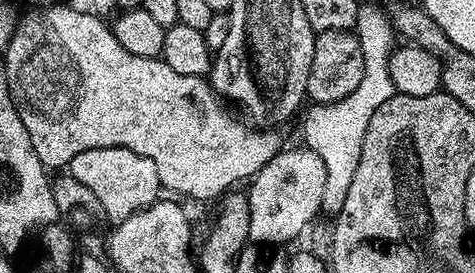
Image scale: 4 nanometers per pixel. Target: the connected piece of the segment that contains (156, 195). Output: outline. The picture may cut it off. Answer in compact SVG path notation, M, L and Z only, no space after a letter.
M90 148L85 150L71 160L69 175L81 182L85 182L85 186L89 186L89 190L93 190L93 194L97 194L97 202L101 202L103 215L107 220L111 219L111 222L129 218L133 213L154 204L161 196L161 185L157 178L157 166L153 166L153 162L149 162L147 156L133 154L133 150L128 148Z

